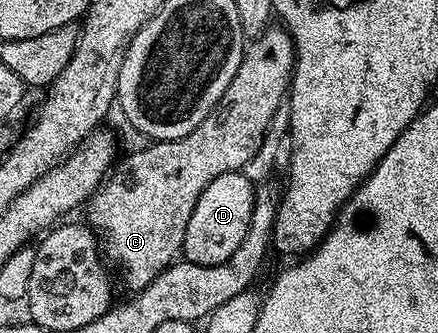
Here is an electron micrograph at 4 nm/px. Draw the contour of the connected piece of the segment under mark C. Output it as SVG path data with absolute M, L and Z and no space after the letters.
M268 28L261 36L250 39L233 80L229 80L229 88L225 88L221 100L209 112L209 116L205 116L205 120L201 120L201 124L197 124L189 136L172 142L152 141L145 152L120 157L86 203L86 221L101 239L101 250L106 261L120 266L119 274L131 292L145 289L165 267L180 257L185 228L193 216L193 208L197 208L201 192L205 192L205 188L209 188L217 176L225 176L234 170L242 171L243 166L261 148L263 135L270 128L274 114L288 97L291 75L295 72L295 41L286 29L275 29Z

